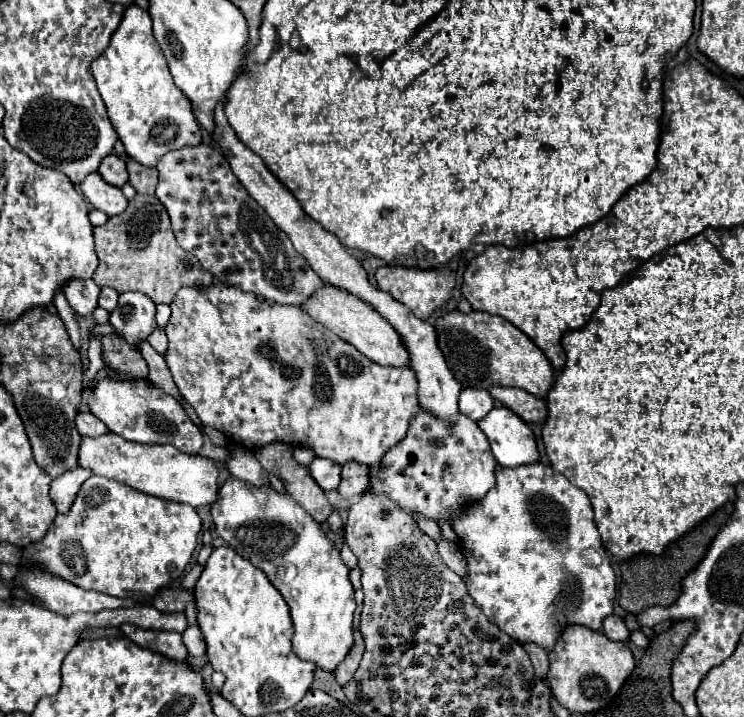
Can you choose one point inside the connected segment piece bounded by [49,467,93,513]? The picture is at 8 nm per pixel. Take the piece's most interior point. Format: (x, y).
(63, 489)

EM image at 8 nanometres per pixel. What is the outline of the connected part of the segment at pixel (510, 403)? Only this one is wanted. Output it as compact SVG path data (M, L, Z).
M491 387L489 389L491 397L503 403L507 409L513 409L525 423L543 423L545 413L547 413L547 403L545 399L539 399L523 389L517 387Z

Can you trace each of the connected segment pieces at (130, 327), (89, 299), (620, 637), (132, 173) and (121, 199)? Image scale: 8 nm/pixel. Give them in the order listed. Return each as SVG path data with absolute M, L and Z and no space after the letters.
M125 291L119 295L117 309L111 311L109 323L121 337L139 347L139 339L147 339L155 329L155 303L139 291Z
M71 279L63 285L63 293L75 315L89 315L97 307L99 287L93 279Z
M609 615L603 621L603 633L611 639L611 641L629 641L631 631L625 627L625 621L617 615Z
M129 159L127 171L129 171L129 183L135 187L137 193L155 193L155 187L157 187L157 169L155 167L145 167L145 165L137 163L135 159Z
M91 173L81 181L81 191L95 209L105 211L109 217L119 215L127 209L127 199L121 189L105 183L97 173Z

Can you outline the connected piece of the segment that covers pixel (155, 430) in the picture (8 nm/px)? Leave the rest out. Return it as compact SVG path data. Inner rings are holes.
M103 377L97 381L93 395L89 397L89 411L99 417L111 433L125 437L135 443L169 443L183 453L199 453L203 445L203 433L187 417L181 403L167 395L163 389L155 387L145 379L123 379L123 377Z

